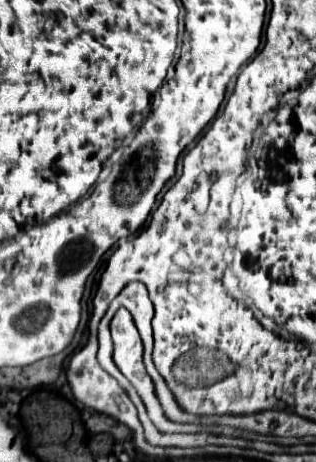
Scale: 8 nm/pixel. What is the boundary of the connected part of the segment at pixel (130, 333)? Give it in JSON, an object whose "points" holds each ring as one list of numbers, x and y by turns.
{"points":[[119,309,111,321,111,335,113,335,113,343,115,343,115,353,113,353,113,359,115,359,115,365,119,367,119,371,131,381,131,385,137,389,137,393,141,395,145,407,147,407,147,413,149,413,149,419,155,423,155,427,161,431,161,433,215,433,215,435,231,435,231,437,247,437,247,439,257,439,259,435,255,433,243,433,241,429,235,429,235,427,221,427,221,425,189,425,189,423,175,423,171,419,165,417,163,409,161,409,161,403,155,395,155,385,151,381,151,377,147,375,145,371,145,365,143,365,143,343,141,343,141,337,137,333,137,327,133,325,133,319,131,319,131,313,127,309]]}

